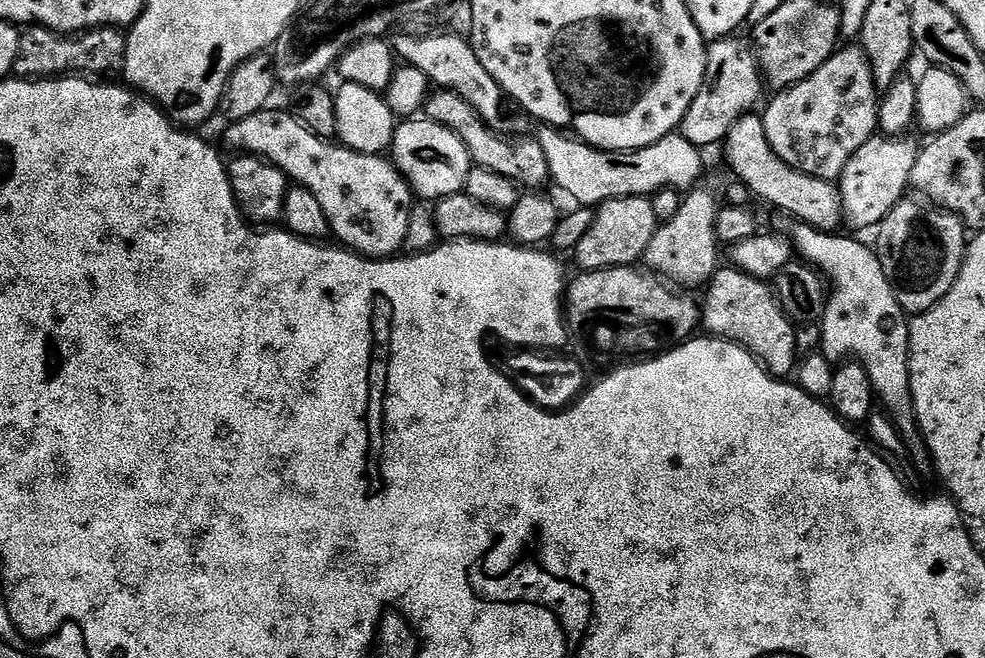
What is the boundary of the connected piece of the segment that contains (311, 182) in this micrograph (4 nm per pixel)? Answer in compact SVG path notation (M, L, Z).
M269 106L258 114L250 114L250 118L242 118L227 125L228 129L224 132L224 144L232 151L232 154L247 154L250 156L259 156L273 164L276 168L280 168L286 173L289 181L293 185L310 190L310 194L314 194L314 198L318 198L318 203L322 205L322 210L326 210L326 218L331 235L337 236L339 243L348 251L357 253L369 258L392 258L397 255L404 247L404 239L406 238L406 226L410 226L410 214L414 203L414 193L408 184L404 181L404 175L396 169L396 165L391 159L385 158L383 155L368 156L365 152L356 152L352 148L345 148L339 142L329 142L327 139L320 137L318 134L311 132L302 121L298 119L291 111L279 112L276 106Z

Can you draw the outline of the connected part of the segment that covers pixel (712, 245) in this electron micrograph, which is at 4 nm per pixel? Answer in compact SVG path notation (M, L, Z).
M689 191L681 199L678 214L674 214L670 222L657 227L654 238L650 238L650 246L642 257L643 263L648 263L645 265L651 271L680 286L688 286L684 284L707 285L721 263L719 252L721 249L716 239L716 213L718 211L716 196L712 192L700 191Z

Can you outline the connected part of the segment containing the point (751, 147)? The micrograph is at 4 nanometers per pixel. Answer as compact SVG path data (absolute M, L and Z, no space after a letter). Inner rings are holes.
M749 114L742 117L730 130L726 141L728 147L728 164L737 181L748 189L753 197L765 200L772 208L785 212L788 216L796 216L799 223L809 224L823 232L836 232L844 220L844 207L840 201L839 187L831 180L814 178L810 174L802 174L802 170L794 170L778 154L772 152L770 142L766 138L764 121L759 115Z

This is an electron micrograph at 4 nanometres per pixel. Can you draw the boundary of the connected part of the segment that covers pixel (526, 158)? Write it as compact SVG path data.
M433 91L422 112L427 119L454 130L454 134L458 134L458 138L462 138L462 146L466 146L475 167L485 168L494 174L502 174L518 186L523 186L528 190L536 190L541 187L539 184L545 183L547 185L549 183L550 175L546 154L542 154L539 139L509 138L494 131L481 120L480 115L474 110L474 106L470 106L470 102L463 100L457 92Z

